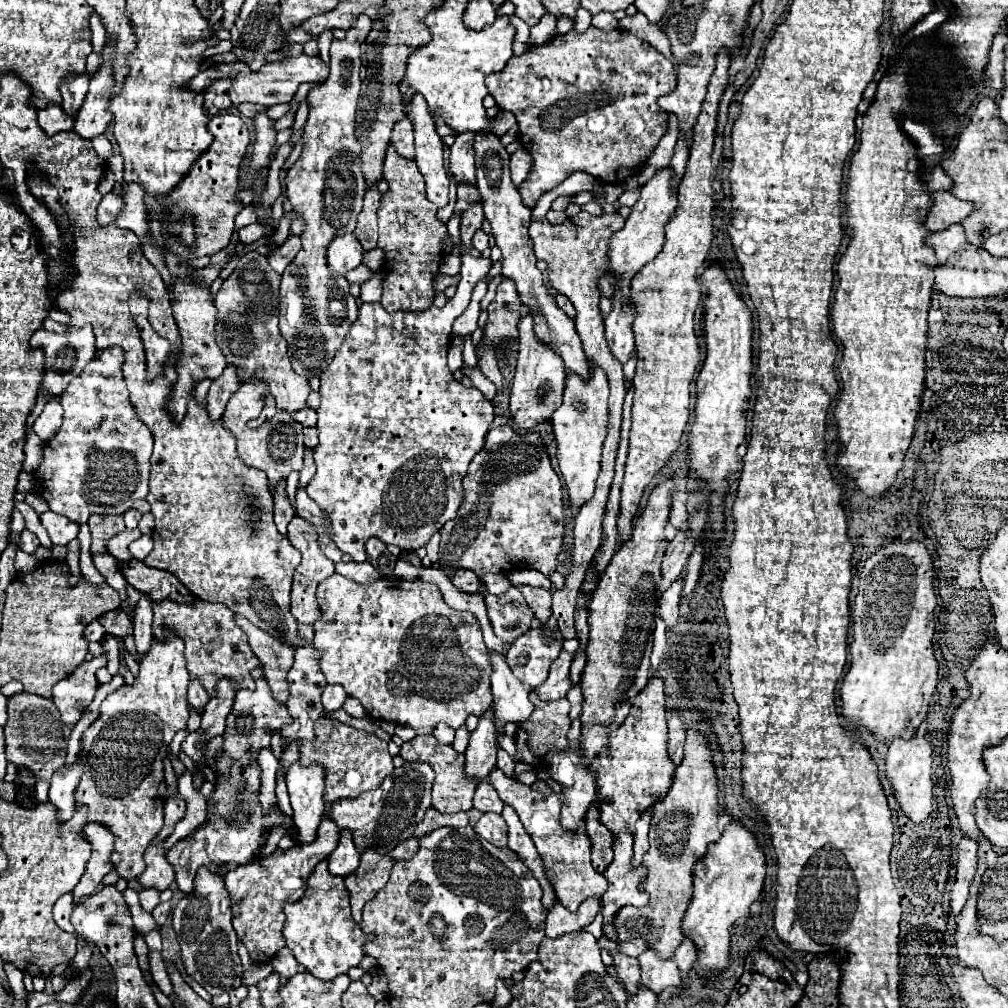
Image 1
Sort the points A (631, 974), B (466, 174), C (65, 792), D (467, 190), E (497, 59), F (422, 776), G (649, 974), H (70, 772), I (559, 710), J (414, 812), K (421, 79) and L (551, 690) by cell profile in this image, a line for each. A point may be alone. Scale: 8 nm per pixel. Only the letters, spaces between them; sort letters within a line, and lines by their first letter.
A
B
C H
D
E K
F J
G
I
L

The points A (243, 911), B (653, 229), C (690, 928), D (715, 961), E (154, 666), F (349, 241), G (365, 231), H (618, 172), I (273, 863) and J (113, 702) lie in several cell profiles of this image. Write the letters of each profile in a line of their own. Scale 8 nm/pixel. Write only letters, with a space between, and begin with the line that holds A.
A I
B
C D
E J
F
G
H

